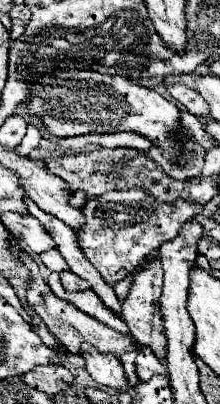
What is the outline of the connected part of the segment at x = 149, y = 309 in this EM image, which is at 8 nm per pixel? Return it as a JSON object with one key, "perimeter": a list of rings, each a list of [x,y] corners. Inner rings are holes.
{"perimeter":[[[154,257],[146,269],[138,269],[134,273],[134,283],[130,289],[130,295],[126,301],[122,301],[122,317],[128,325],[130,335],[138,341],[138,345],[150,347],[152,353],[162,361],[166,357],[166,337],[164,337],[164,327],[162,327],[162,315],[158,307],[162,291],[162,269],[160,269],[160,259]]]}

